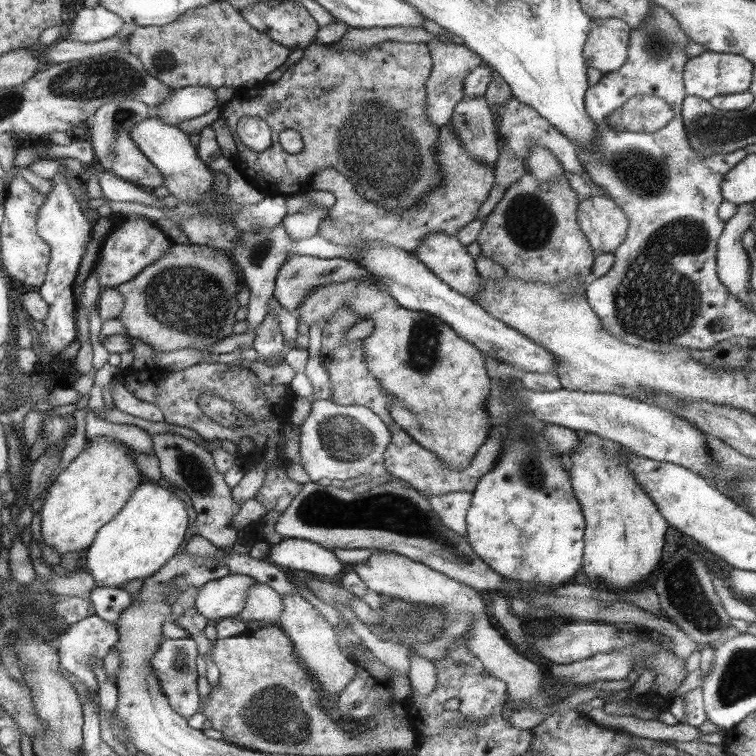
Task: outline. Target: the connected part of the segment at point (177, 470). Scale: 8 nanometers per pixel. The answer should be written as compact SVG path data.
M174 433L150 434L154 442L154 453L159 458L162 476L168 482L170 488L185 498L196 511L196 520L188 528L184 540L176 553L186 551L188 540L197 534L208 539L215 547L224 549L236 544L239 533L232 527L231 521L240 510L232 498L232 489L224 481L224 473L216 470L213 455L208 450L198 446L194 441L175 435Z

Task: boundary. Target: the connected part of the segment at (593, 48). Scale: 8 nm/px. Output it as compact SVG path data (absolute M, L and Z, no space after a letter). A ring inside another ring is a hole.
M617 18L602 19L600 23L592 20L591 34L588 35L584 56L589 68L595 68L605 75L618 71L628 60L628 47L631 42L631 28L626 21Z

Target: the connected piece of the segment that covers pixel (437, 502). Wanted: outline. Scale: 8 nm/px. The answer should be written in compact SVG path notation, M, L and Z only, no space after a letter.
M449 492L445 495L426 496L434 512L440 514L440 520L444 526L454 530L467 538L467 512L471 508L471 500L474 498L470 492Z

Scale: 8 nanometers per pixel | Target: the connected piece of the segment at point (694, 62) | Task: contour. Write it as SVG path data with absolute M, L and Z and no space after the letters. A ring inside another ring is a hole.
M704 51L689 58L684 68L684 84L688 95L700 97L701 100L715 99L720 95L732 95L748 91L755 76L755 64L740 53L719 53Z

